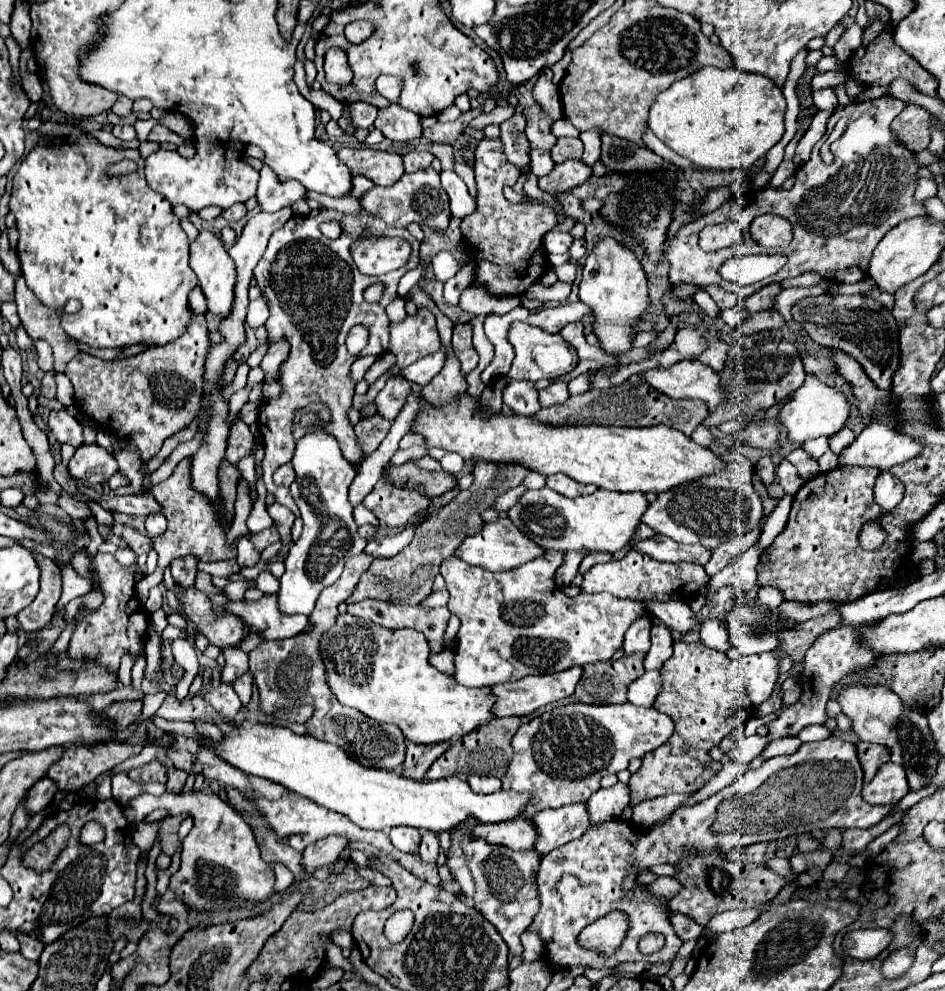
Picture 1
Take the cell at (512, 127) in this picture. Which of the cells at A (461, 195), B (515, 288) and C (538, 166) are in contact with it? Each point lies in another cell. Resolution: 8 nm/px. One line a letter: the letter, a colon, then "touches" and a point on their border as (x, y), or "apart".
A: apart
B: touches (506, 157)
C: touches (529, 162)

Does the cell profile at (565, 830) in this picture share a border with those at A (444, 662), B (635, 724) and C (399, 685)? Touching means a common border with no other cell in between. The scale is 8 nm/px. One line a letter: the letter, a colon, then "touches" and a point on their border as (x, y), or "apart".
A: apart
B: touches (558, 806)
C: apart

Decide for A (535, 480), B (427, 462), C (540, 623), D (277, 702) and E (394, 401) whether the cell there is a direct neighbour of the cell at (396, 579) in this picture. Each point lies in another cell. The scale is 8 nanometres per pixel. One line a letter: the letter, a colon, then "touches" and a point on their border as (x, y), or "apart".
A: touches (526, 476)
B: apart
C: touches (444, 561)
D: touches (359, 580)
E: apart

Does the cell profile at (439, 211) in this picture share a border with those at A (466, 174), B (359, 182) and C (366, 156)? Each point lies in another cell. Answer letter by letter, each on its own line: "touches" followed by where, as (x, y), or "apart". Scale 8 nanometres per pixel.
A: apart
B: touches (368, 191)
C: touches (391, 184)

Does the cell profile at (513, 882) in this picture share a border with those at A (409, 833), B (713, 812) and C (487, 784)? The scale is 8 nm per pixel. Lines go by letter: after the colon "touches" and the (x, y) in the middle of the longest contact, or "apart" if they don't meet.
A: apart
B: touches (537, 892)
C: apart

